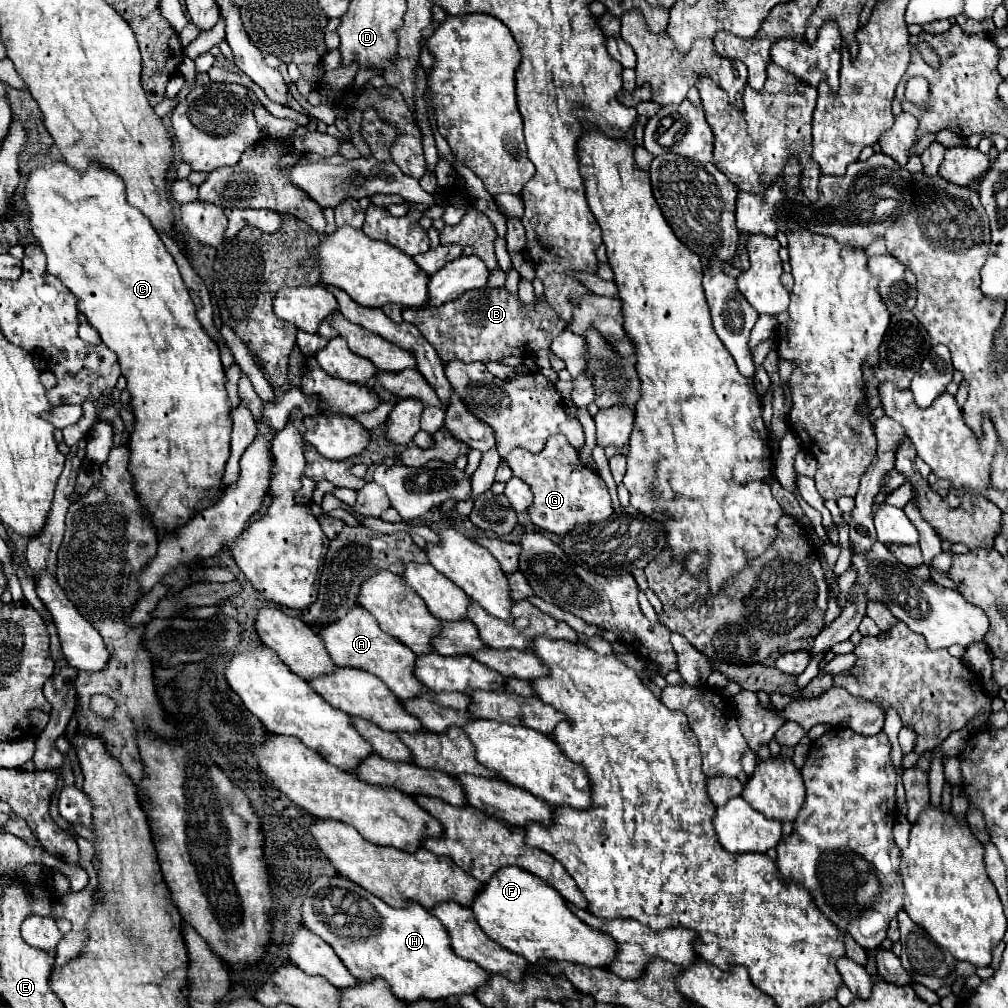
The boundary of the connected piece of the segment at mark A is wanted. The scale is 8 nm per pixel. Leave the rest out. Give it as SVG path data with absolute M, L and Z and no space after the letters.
M354 607L342 621L324 627L320 631L320 637L324 639L324 645L338 667L354 667L376 675L394 691L396 697L404 701L410 697L418 697L418 693L422 693L424 685L414 677L416 655L398 639L386 635L380 629L378 621L366 609Z

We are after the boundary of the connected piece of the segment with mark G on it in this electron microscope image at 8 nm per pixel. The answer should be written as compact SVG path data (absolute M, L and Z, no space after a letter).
M554 435L548 439L544 451L532 455L526 449L514 449L506 463L518 479L522 479L534 493L534 503L528 507L532 523L556 535L566 535L578 523L598 523L606 521L614 509L610 503L610 493L606 483L590 473L588 469L578 469L578 451L566 441L566 437Z

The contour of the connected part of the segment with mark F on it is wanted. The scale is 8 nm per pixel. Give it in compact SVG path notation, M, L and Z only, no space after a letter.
M502 867L496 871L472 903L482 931L512 953L522 955L528 963L538 959L570 961L584 967L610 967L616 959L616 941L590 925L584 925L566 905L564 897L542 879L518 867Z

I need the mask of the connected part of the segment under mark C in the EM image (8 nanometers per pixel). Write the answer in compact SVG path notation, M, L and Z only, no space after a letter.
M58 161L52 167L36 169L28 177L24 197L26 197L26 203L28 203L28 211L30 211L32 233L38 239L40 247L44 249L44 253L48 257L48 273L58 277L62 281L62 285L66 285L66 289L72 291L72 295L78 299L76 301L78 311L82 315L86 315L88 323L100 333L102 343L106 343L106 347L112 349L116 353L118 361L120 361L122 375L126 377L126 389L128 389L130 399L132 399L130 401L132 413L134 413L134 431L130 433L130 443L128 443L128 449L130 449L128 469L130 469L132 479L134 479L134 491L138 495L138 501L140 501L142 509L150 517L152 527L156 531L174 533L176 527L182 527L186 521L190 521L196 515L196 507L198 507L198 503L202 499L214 497L214 493L218 493L218 485L222 485L222 469L226 465L226 457L230 455L230 429L232 429L230 407L232 407L232 403L230 403L230 399L226 395L226 375L224 375L224 367L222 367L222 361L220 361L218 347L212 341L212 337L202 329L200 321L196 319L194 303L192 303L192 299L188 295L188 289L186 289L182 277L180 277L176 261L166 251L160 235L150 225L148 217L144 217L136 207L128 205L124 183L122 183L122 179L118 179L118 175L114 175L112 171L102 169L98 165L90 165L84 173L76 173L64 161Z

